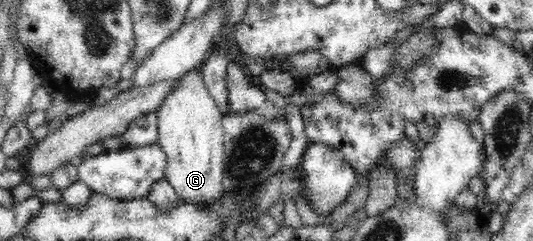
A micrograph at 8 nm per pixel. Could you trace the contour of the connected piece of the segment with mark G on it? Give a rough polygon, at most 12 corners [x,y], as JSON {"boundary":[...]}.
{"boundary":[[200,68],[157,114],[178,199],[223,197],[222,113]]}

